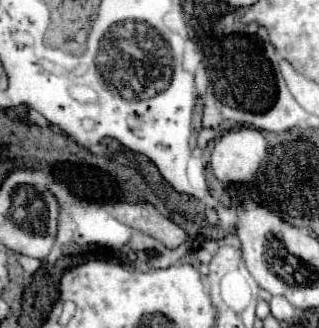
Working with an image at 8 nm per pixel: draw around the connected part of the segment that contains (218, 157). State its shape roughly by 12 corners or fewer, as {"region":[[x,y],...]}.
{"region":[[255,128],[227,132],[213,148],[221,182],[251,182],[267,156]]}

